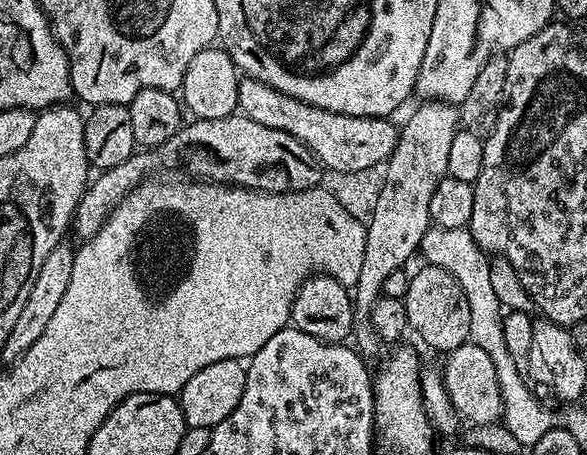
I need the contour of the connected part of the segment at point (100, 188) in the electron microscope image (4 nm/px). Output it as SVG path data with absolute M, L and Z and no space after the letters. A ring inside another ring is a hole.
M234 112L228 114L226 118L216 118L215 120L198 118L186 121L182 125L181 131L173 137L172 142L164 142L161 146L155 146L152 149L138 149L127 160L123 160L123 164L115 164L115 168L100 171L81 194L77 210L73 214L72 233L77 233L78 239L81 240L93 238L95 232L101 227L101 223L108 218L110 210L133 187L141 185L142 182L146 181L147 176L152 175L149 173L152 172L153 166L157 170L171 169L173 157L176 154L178 160L181 161L182 168L189 173L186 175L190 179L202 182L245 186L248 190L262 190L268 194L290 194L296 190L311 190L322 185L323 167L321 163L317 161L317 157L311 152L311 148L307 148L307 144L295 140L295 136L291 136L279 128L267 128L267 124L255 124L255 120L251 120L240 112Z

